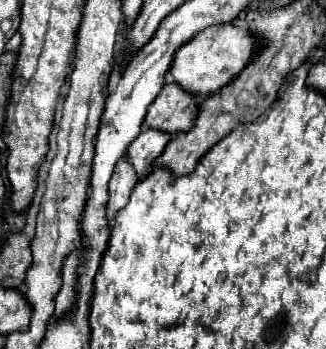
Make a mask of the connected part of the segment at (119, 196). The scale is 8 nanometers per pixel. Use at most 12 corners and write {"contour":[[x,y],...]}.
{"contour":[[122,157],[110,179],[106,219],[128,203],[138,183],[134,167]]}

